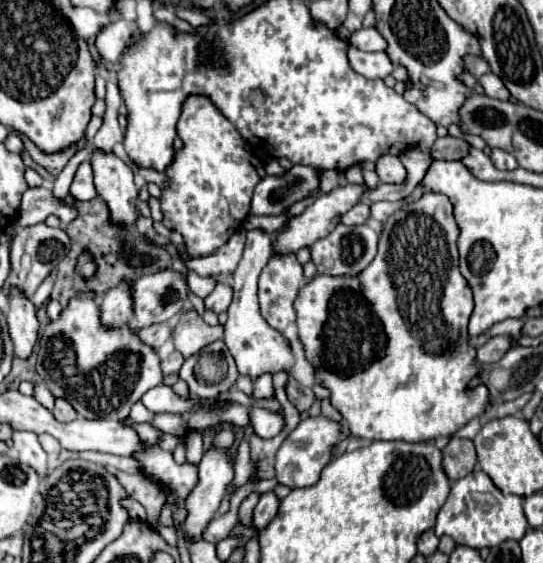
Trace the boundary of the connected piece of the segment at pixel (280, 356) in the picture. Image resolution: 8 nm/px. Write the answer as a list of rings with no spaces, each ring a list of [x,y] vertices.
[[[264,229],[248,231],[242,261],[238,263],[238,269],[234,271],[234,285],[232,285],[234,299],[228,307],[228,321],[224,325],[224,343],[234,357],[238,371],[242,375],[248,375],[250,379],[256,379],[258,375],[262,375],[266,371],[274,373],[280,369],[292,369],[292,365],[294,365],[294,355],[286,343],[286,337],[282,333],[278,333],[276,329],[272,329],[258,311],[256,283],[258,283],[258,277],[260,277],[264,265],[268,263],[270,255],[272,255],[270,233],[266,233]]]

